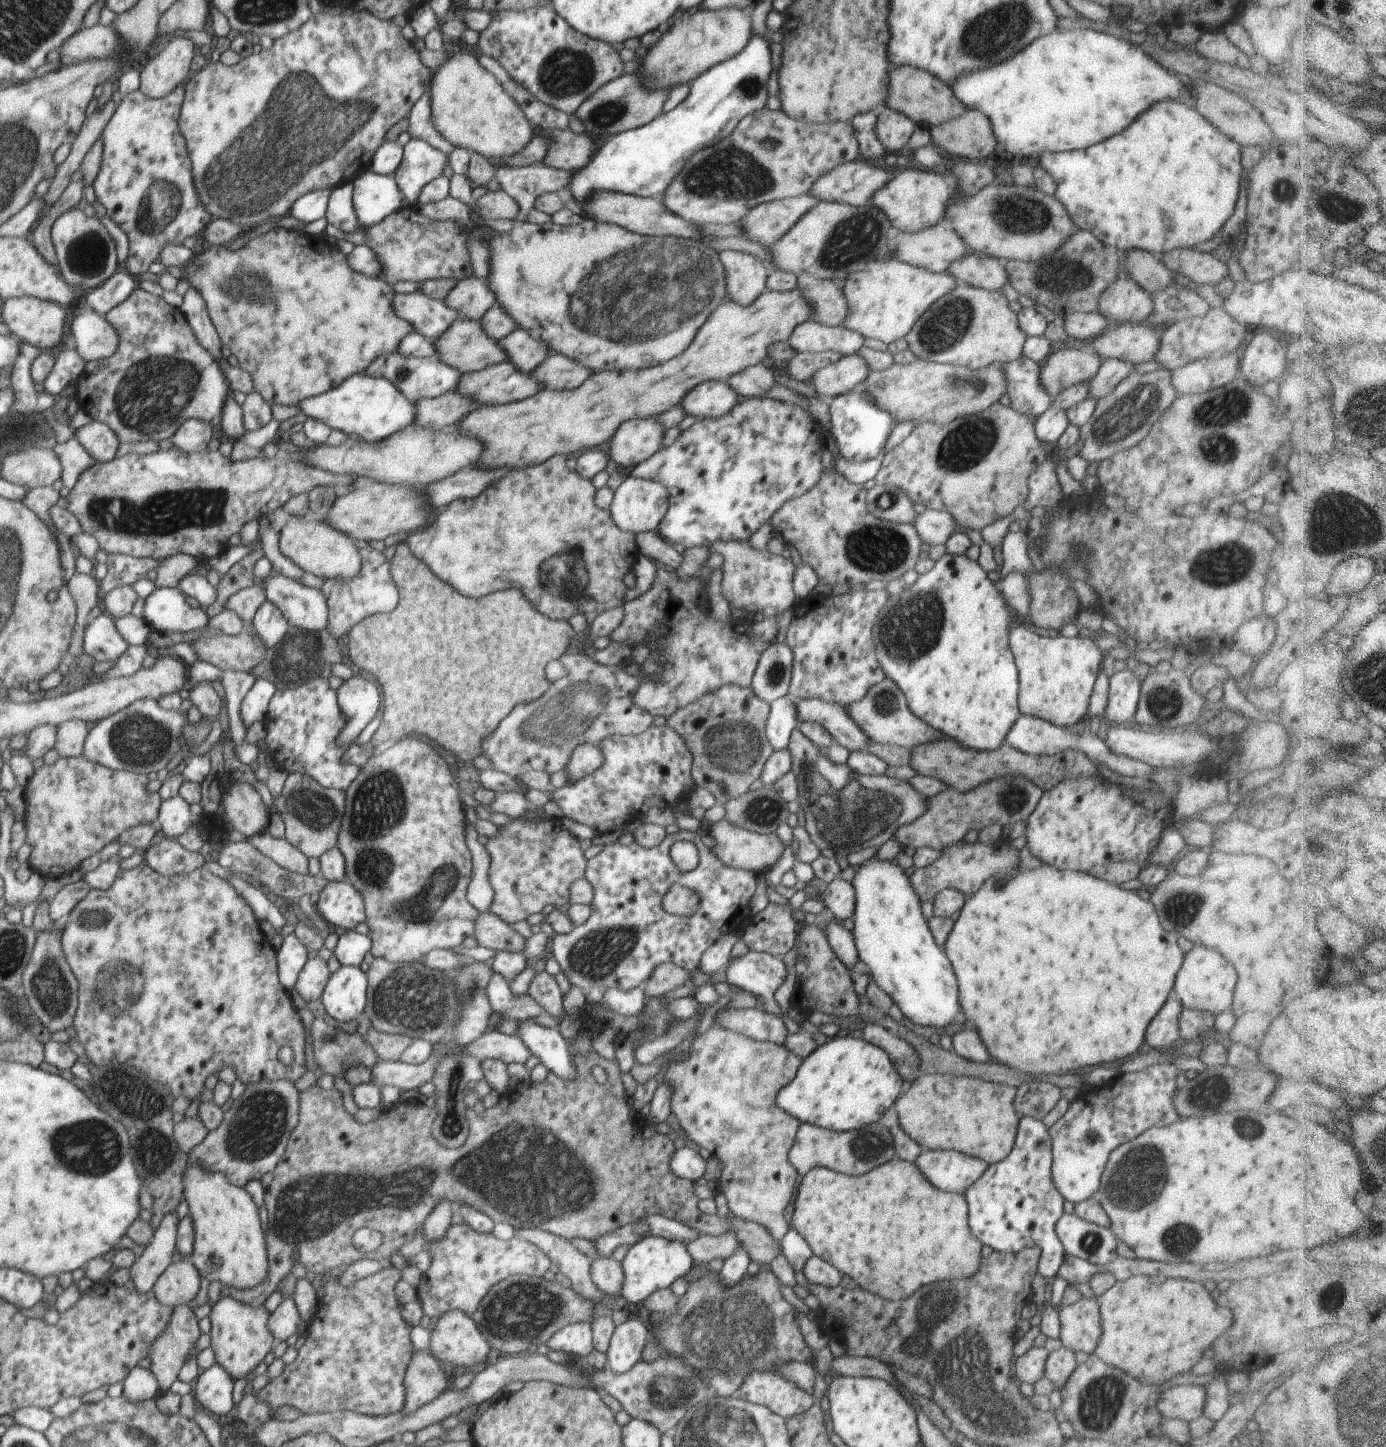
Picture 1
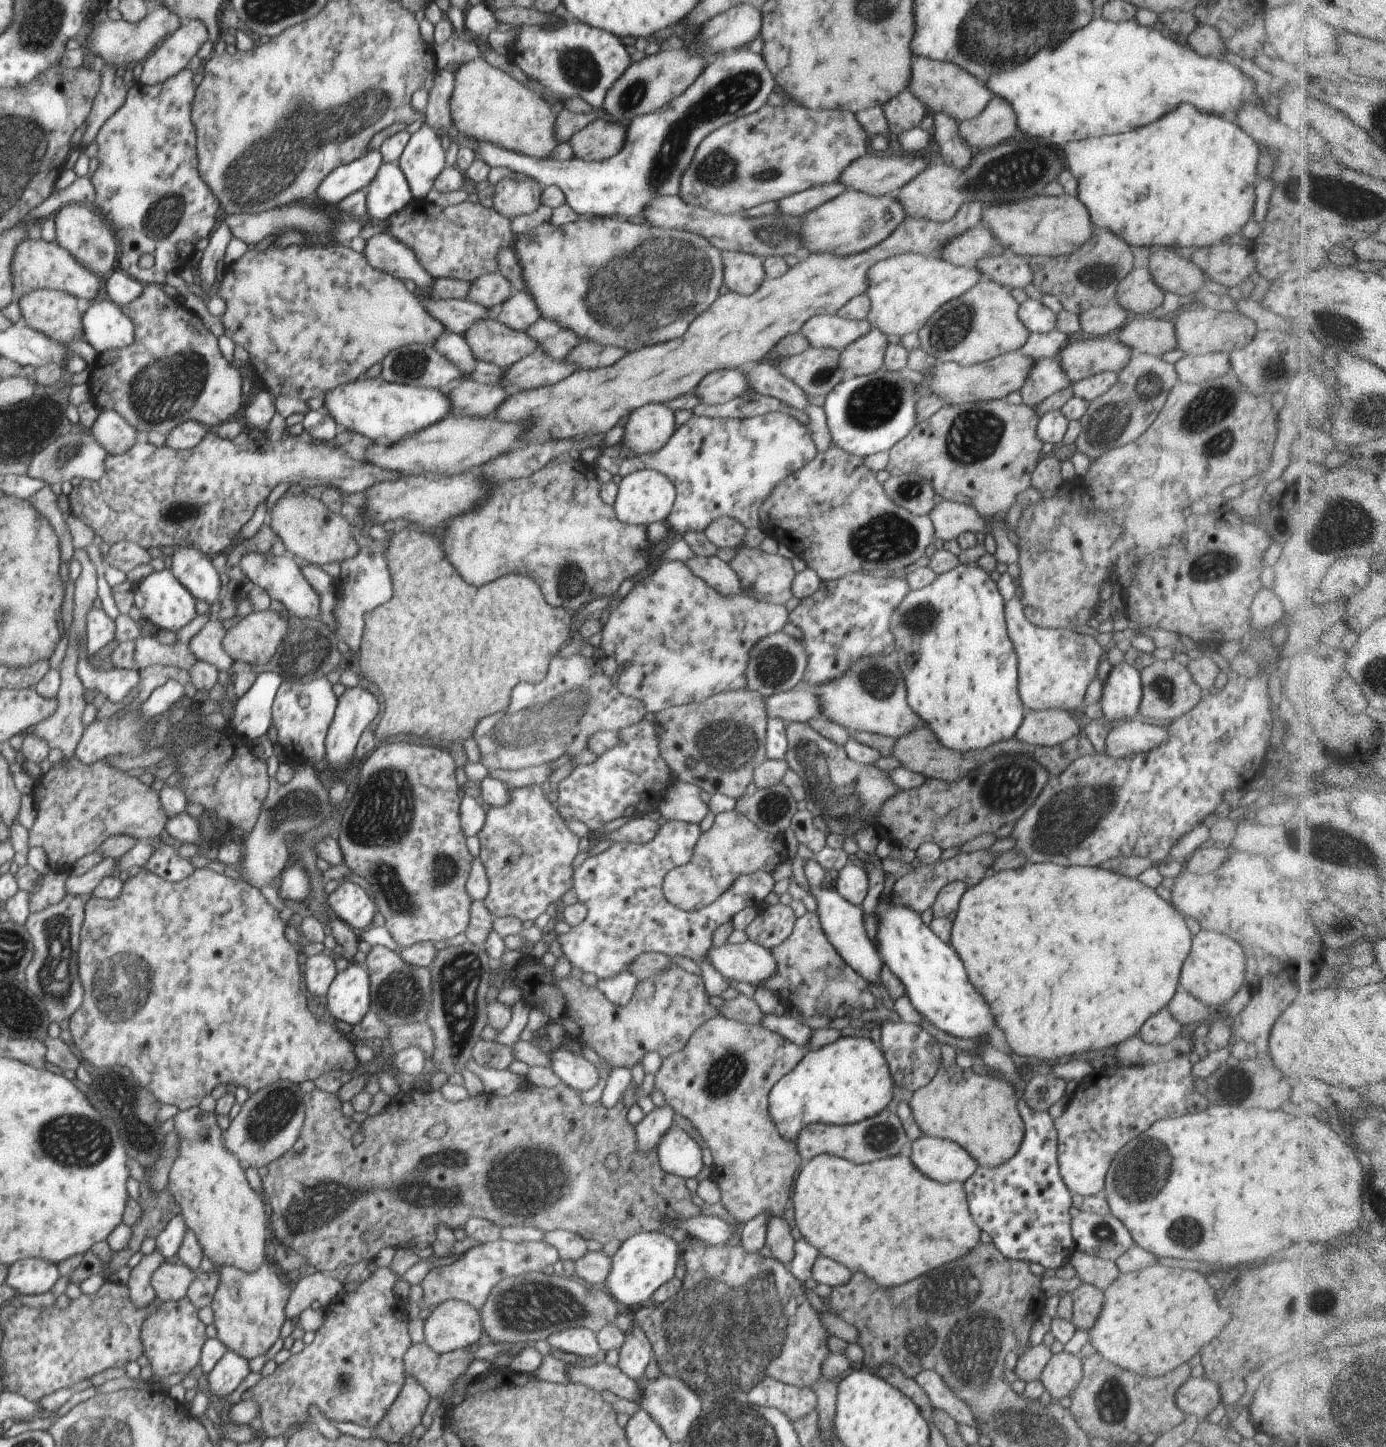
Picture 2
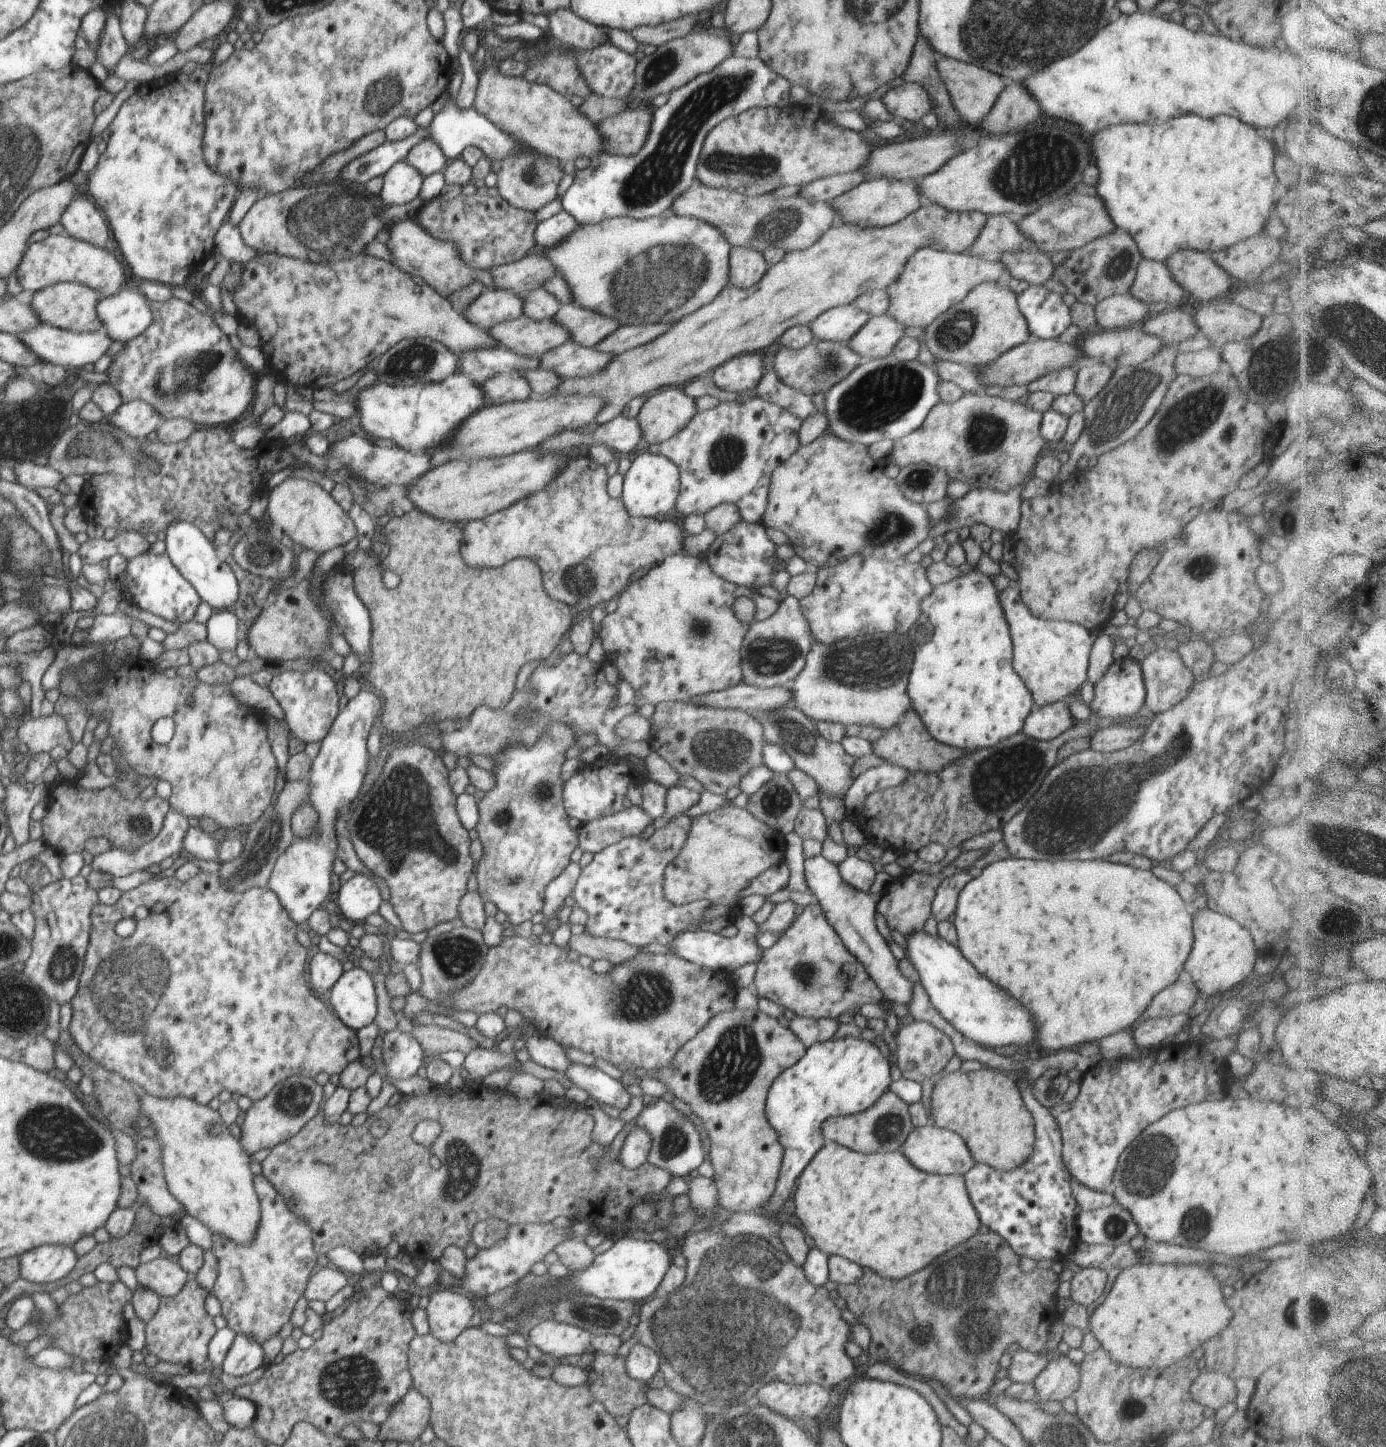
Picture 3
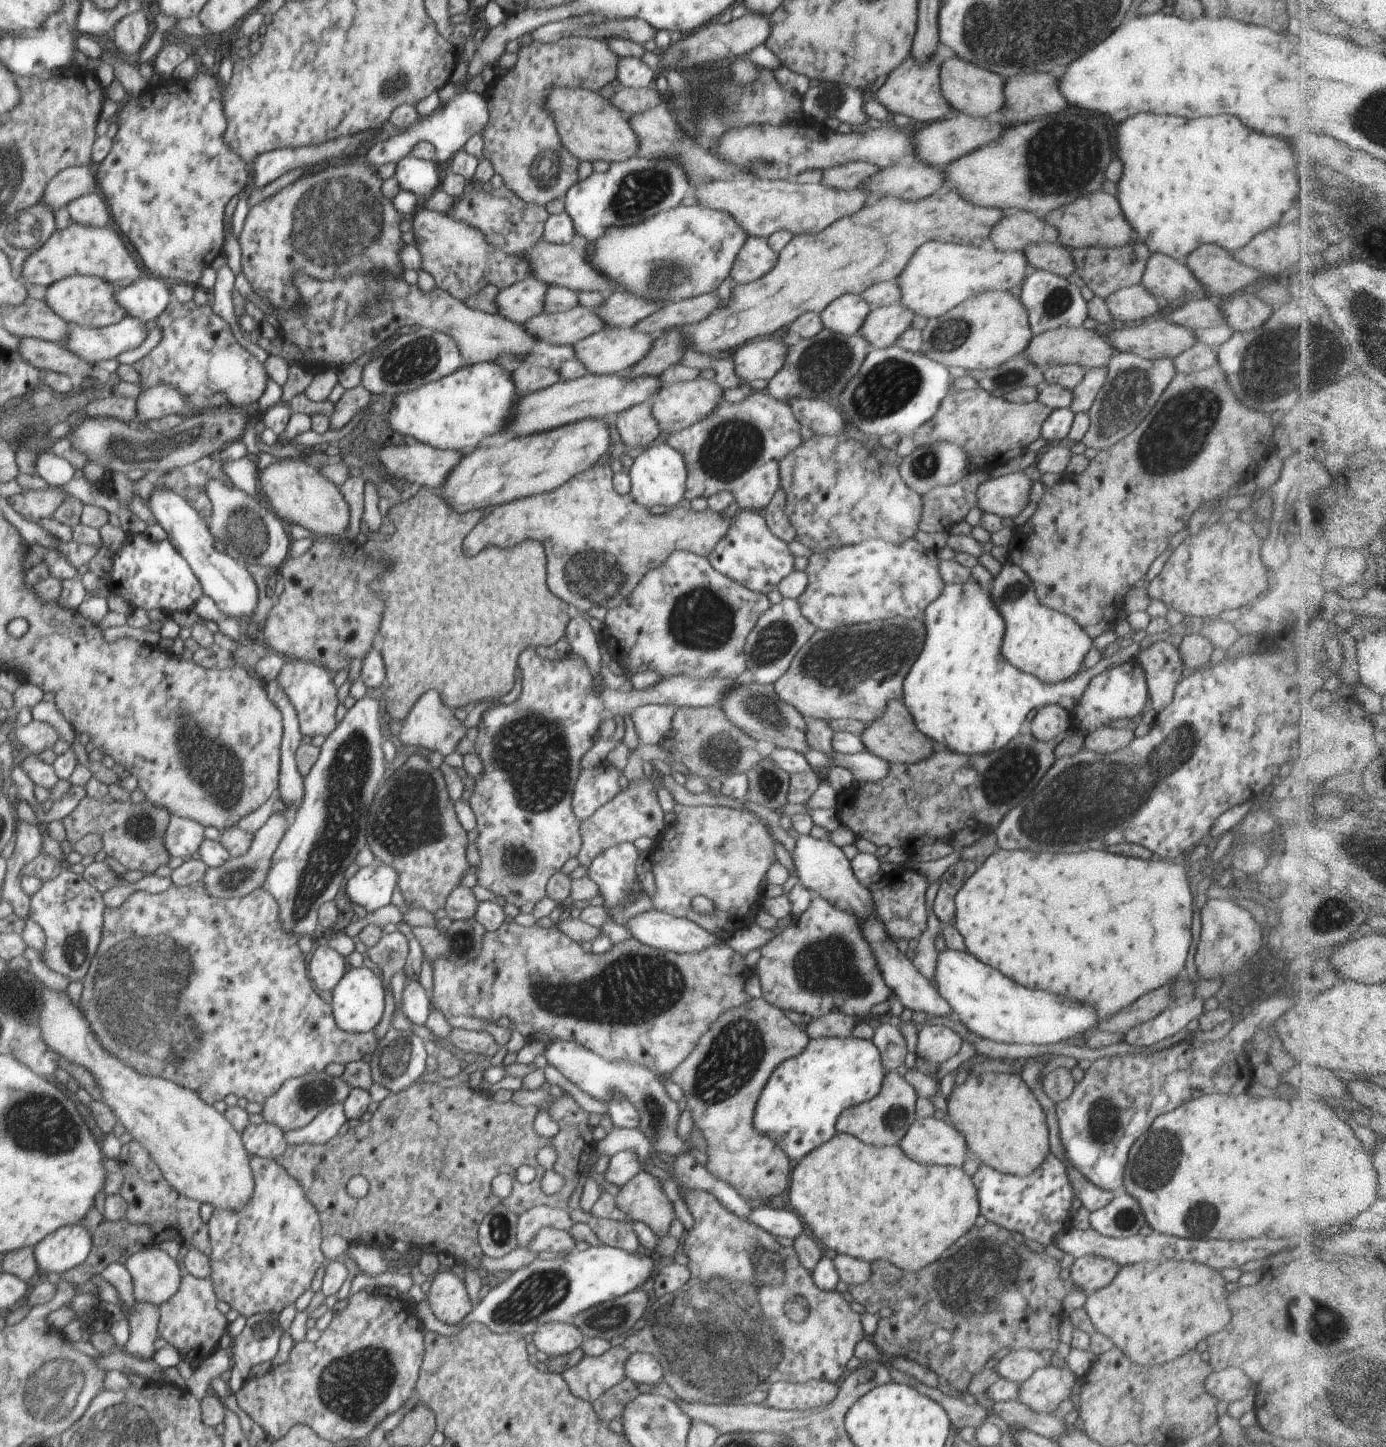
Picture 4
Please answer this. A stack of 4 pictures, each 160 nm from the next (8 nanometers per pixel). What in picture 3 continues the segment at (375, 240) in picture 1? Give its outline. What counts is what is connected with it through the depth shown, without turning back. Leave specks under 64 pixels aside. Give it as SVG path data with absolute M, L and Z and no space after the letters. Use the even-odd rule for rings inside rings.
M476 192L466 196L461 193L453 200L444 200L439 195L426 203L414 220L433 238L458 244L464 264L470 264L470 268L478 270L492 270L502 264L521 260L538 249L534 238L538 224L535 213L515 208L500 194L488 196Z

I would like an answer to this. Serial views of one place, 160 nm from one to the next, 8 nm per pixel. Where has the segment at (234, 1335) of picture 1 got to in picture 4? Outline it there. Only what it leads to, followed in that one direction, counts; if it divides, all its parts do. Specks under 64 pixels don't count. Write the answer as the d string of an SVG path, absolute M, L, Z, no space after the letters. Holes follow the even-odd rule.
M255 1157L251 1160L255 1187L253 1195L245 1207L233 1213L224 1209L214 1209L207 1223L212 1252L209 1265L213 1287L219 1301L224 1301L236 1310L244 1319L260 1313L280 1314L288 1305L310 1289L310 1284L324 1264L325 1256L321 1249L324 1227L319 1212L306 1198L304 1189L298 1181L289 1175L282 1165L274 1159Z

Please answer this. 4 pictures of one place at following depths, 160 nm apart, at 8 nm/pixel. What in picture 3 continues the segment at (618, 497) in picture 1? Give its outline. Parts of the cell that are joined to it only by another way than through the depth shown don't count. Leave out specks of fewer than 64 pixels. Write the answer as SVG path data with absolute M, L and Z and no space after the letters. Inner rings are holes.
M646 452L632 460L632 466L624 476L621 500L630 516L651 518L655 516L672 517L680 494L680 470L666 456Z

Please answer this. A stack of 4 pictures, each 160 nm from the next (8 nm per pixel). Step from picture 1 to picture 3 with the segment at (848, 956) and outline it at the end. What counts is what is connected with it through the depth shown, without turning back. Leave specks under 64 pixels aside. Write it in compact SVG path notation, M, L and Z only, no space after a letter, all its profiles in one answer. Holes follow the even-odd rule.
M813 856L804 860L804 878L808 892L822 906L824 916L836 934L842 938L842 945L848 948L868 972L868 977L880 988L884 1000L890 1003L910 1004L913 995L913 983L900 972L898 961L890 950L890 944L880 934L876 925L877 902L876 896L863 892L846 884L840 876L838 864L829 861L824 856Z

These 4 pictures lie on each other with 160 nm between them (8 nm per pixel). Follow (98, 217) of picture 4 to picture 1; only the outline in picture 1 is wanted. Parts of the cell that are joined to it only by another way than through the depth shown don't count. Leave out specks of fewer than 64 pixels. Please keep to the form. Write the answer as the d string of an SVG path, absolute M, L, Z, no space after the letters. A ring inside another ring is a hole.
M82 205L62 214L53 223L51 236L62 278L80 295L93 291L121 268L117 260L115 241L100 220L83 212Z

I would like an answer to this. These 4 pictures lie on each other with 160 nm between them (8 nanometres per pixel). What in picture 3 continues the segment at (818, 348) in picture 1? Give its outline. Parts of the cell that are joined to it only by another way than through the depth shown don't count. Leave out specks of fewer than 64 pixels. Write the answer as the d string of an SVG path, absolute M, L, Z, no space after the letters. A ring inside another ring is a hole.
M853 303L840 305L820 314L810 325L811 334L815 339L847 343L870 318L870 314L858 310Z

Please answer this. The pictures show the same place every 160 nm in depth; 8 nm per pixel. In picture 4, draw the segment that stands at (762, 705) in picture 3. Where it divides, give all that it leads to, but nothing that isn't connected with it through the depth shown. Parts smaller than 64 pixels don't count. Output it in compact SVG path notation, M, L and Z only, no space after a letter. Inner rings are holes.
M530 647L529 649L523 650L519 654L517 660L518 667L520 668L520 673L523 676L523 690L520 697L512 704L501 705L493 707L483 713L481 720L479 722L477 731L475 732L475 752L479 756L483 764L483 773L478 777L476 781L476 786L474 792L469 799L470 806L474 811L475 817L477 818L477 828L478 837L476 839L476 848L481 856L481 864L478 864L476 868L477 880L478 882L488 890L492 890L497 896L504 896L505 902L514 904L516 908L520 909L522 914L530 914L533 911L534 906L546 896L545 888L547 887L547 882L552 878L553 874L560 871L560 868L570 860L573 856L577 856L579 850L581 849L581 821L573 813L571 807L571 796L573 795L573 790L575 787L575 782L579 772L581 771L580 759L594 744L598 742L602 737L600 736L598 727L604 719L610 719L613 716L620 715L625 716L630 714L636 707L641 707L647 704L657 704L657 705L672 705L673 707L713 707L721 706L725 695L735 687L739 686L738 680L733 678L705 678L697 679L690 678L686 675L675 675L674 677L669 677L668 679L662 678L660 682L654 684L655 687L652 689L646 689L643 691L634 690L632 692L618 692L616 690L606 690L604 688L604 682L601 677L601 692L597 693L595 691L595 684L593 681L593 676L589 671L586 662L578 659L575 655L571 655L568 658L560 659L556 661L549 660L544 657L544 652L542 649L534 649Z

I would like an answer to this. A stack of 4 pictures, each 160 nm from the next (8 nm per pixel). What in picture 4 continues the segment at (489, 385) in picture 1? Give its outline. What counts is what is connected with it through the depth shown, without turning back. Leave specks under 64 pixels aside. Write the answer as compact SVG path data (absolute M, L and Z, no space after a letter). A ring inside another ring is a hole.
M634 327L619 331L602 329L600 332L579 340L570 347L570 350L574 349L575 356L572 358L581 361L591 375L613 375L644 358L653 347L654 339L652 335L640 332Z

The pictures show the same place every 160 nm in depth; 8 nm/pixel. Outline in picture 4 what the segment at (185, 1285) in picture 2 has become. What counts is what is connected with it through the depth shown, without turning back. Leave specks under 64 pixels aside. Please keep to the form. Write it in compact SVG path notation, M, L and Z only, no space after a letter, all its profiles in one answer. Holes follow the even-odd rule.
M157 1245L129 1256L125 1267L131 1276L135 1299L157 1307L178 1292L183 1278L178 1261Z

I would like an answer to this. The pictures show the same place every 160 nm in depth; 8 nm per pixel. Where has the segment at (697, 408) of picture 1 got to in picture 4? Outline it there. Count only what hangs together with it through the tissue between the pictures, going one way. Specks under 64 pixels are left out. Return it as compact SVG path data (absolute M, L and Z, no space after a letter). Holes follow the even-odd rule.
M771 336L758 337L731 353L734 370L747 383L758 378L769 381L782 368L788 347Z

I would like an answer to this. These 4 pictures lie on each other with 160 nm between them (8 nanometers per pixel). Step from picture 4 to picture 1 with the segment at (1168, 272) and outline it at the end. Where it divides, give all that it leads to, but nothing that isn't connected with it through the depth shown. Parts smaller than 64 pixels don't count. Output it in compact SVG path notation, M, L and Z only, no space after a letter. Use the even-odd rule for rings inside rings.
M1121 274L1104 290L1098 300L1098 312L1109 318L1112 324L1122 322L1147 322L1154 310L1151 294L1140 288L1138 282Z

